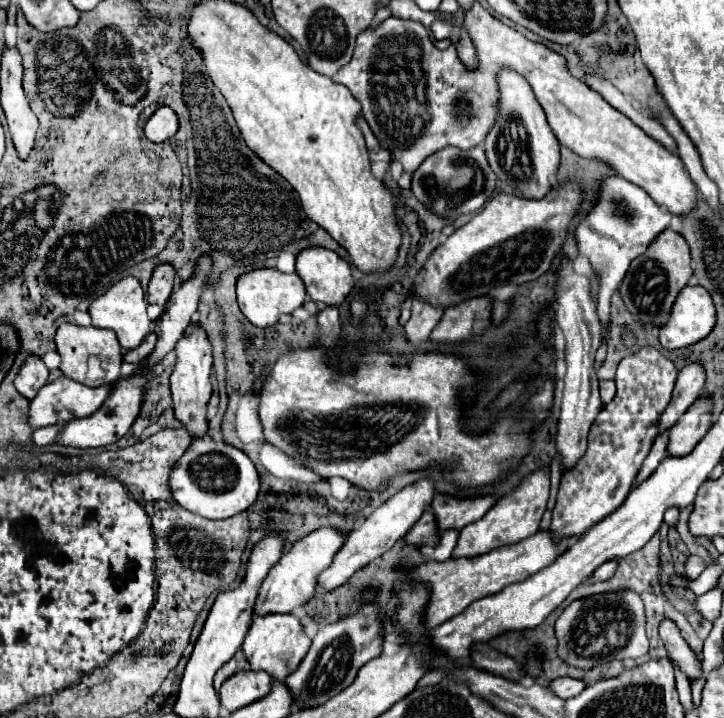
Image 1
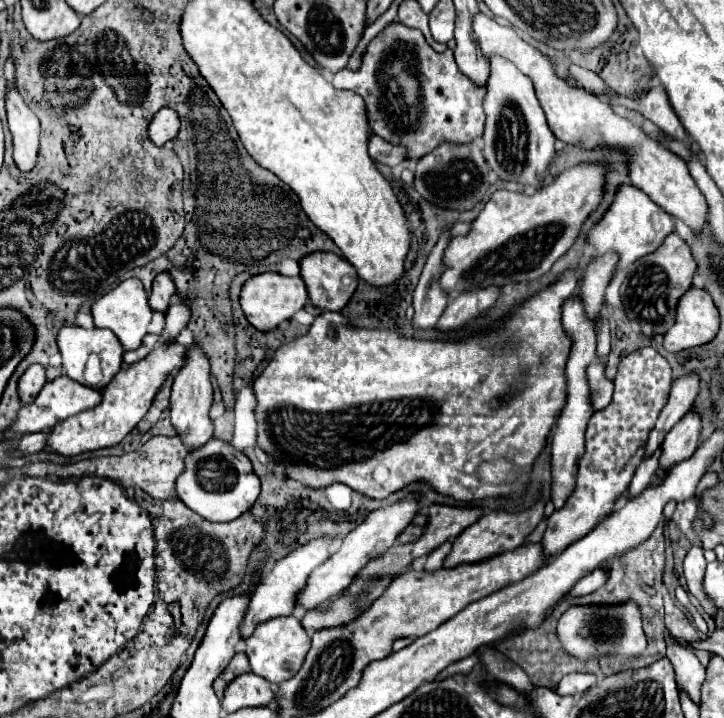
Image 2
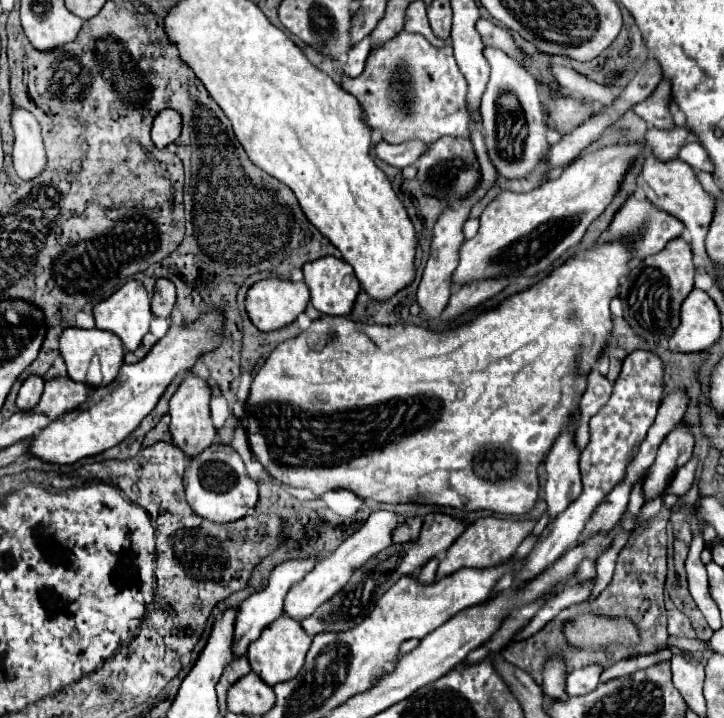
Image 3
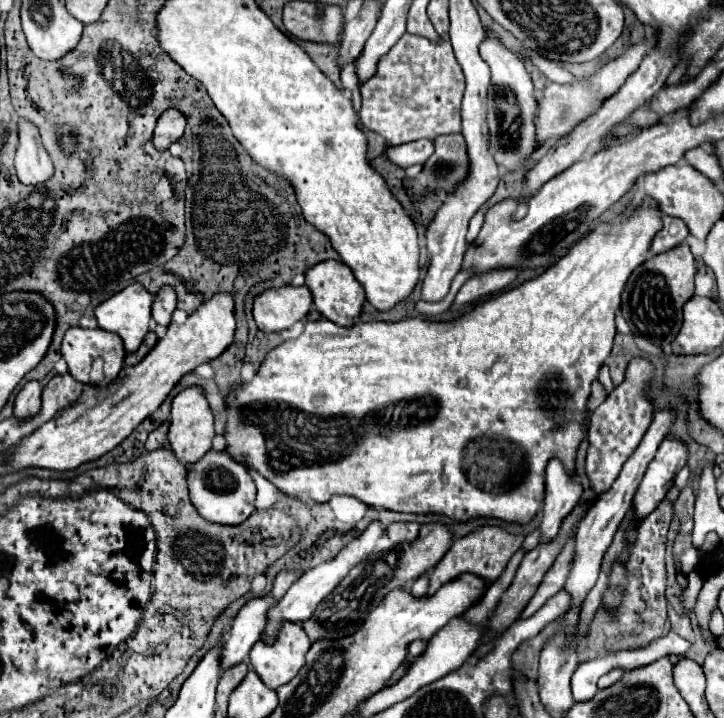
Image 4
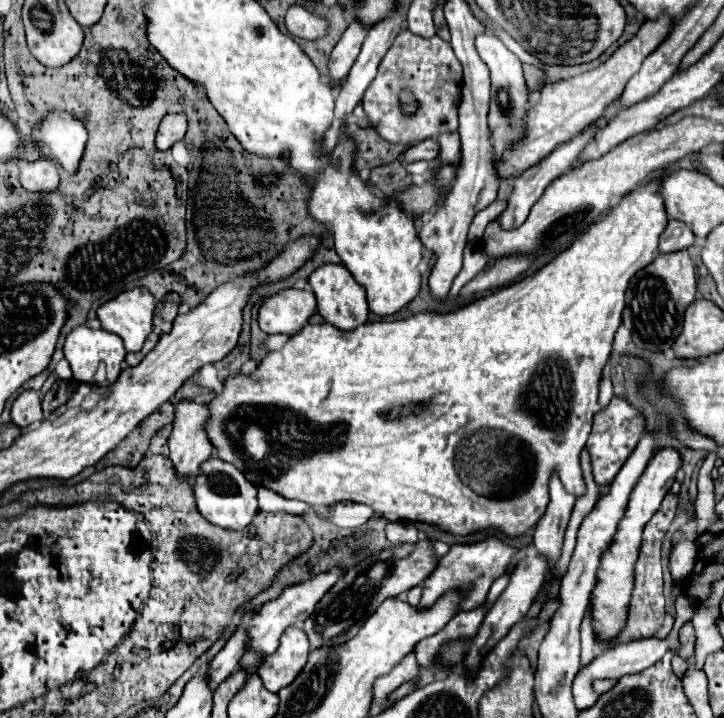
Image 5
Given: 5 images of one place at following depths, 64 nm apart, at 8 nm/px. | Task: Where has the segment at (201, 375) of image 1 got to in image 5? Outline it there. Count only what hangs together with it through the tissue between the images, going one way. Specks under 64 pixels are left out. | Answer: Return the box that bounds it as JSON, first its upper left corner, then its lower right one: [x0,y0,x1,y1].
[168,400,212,478]

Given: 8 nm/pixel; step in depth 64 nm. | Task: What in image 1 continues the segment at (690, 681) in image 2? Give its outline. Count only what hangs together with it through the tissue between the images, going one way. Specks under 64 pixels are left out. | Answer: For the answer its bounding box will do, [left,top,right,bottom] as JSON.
[660,618,700,680]

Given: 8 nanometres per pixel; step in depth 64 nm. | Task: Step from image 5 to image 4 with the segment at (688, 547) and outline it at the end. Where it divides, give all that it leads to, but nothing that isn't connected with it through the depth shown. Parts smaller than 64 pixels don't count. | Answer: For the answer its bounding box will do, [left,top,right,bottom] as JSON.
[680,548,700,574]

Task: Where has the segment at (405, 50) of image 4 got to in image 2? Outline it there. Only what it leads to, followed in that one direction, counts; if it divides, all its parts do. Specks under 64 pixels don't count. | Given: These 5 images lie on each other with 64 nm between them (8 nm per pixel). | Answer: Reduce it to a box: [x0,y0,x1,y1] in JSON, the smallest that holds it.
[332,22,486,160]

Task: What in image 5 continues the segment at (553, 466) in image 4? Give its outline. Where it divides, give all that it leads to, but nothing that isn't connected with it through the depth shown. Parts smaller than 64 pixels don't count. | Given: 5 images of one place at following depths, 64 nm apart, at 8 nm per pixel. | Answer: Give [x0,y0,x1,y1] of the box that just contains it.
[534,472,576,570]

